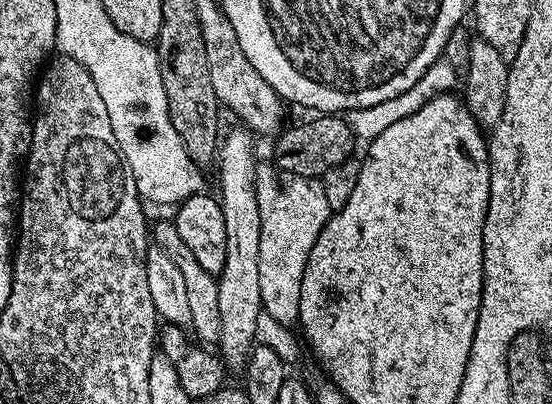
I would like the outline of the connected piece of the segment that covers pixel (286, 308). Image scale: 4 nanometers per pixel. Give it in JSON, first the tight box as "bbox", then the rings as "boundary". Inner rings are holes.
{"bbox":[256,170,330,329],"boundary":[[[261,170],[256,176],[258,209],[261,213],[261,240],[258,244],[258,261],[256,262],[258,285],[260,286],[260,305],[266,313],[274,317],[274,320],[280,321],[282,325],[292,329],[300,322],[302,277],[306,269],[306,261],[310,257],[310,249],[314,245],[314,241],[318,241],[318,233],[322,233],[322,229],[326,225],[330,212],[324,185],[319,178],[301,179],[296,177],[288,181],[292,183],[283,187],[276,180],[277,172],[272,171]]]}

